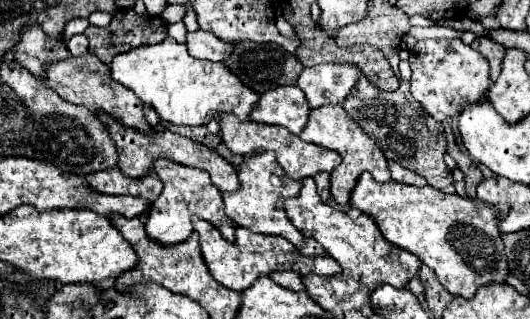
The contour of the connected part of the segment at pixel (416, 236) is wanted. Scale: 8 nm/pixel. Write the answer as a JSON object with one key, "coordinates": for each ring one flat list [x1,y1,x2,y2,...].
{"coordinates":[[362,173,352,191,350,205,374,217,382,235,390,243,414,253,426,267,430,267,440,283,464,299,472,299,478,287,490,283,506,283,510,267,504,255,502,233,498,223,502,219,500,207,472,201,460,195,446,195,430,185,414,187,396,181,378,183,370,173]]}

